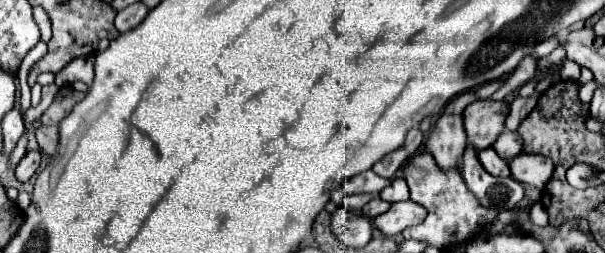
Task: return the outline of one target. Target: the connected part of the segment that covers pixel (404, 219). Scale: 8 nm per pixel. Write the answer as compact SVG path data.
M401 201L401 203L393 203L391 209L379 217L375 217L375 227L385 233L385 235L397 235L403 229L411 227L411 225L419 225L427 215L427 209L421 207L415 201Z

